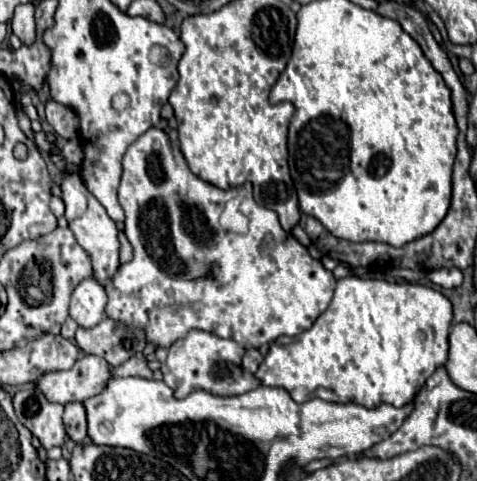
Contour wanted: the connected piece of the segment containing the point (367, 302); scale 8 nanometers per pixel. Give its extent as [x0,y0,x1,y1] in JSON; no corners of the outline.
[255,275,453,407]

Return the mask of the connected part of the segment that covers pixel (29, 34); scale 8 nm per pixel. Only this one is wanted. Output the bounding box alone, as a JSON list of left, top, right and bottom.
[11,3,37,45]

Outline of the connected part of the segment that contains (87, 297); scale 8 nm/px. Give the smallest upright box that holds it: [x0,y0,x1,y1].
[69,277,107,329]

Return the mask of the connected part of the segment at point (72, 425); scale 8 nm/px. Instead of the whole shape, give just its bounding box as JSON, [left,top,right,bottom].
[63,401,87,443]

